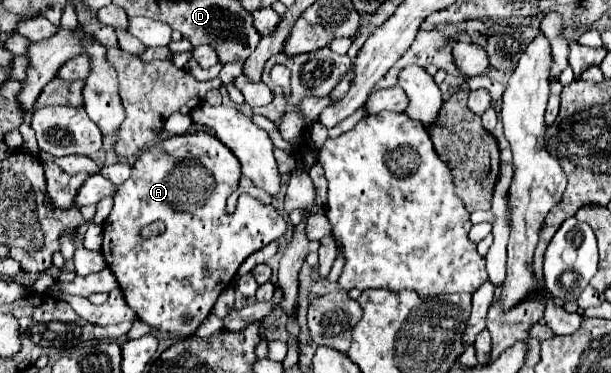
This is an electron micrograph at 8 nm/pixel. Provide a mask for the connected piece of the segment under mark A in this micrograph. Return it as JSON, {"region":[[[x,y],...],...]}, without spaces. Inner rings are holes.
{"region":[[[205,131],[169,137],[139,155],[131,177],[115,193],[115,205],[103,223],[101,249],[107,267],[117,277],[127,305],[135,311],[139,321],[159,331],[193,335],[211,313],[221,291],[231,285],[239,265],[251,253],[285,235],[287,225],[281,213],[273,205],[263,205],[249,195],[239,197],[237,211],[233,215],[225,213],[225,201],[239,187],[239,179],[241,165],[237,163],[237,157],[221,145],[217,137]],[[151,219],[161,219],[165,223],[165,231],[157,237],[141,239],[141,227],[151,223]]]}

